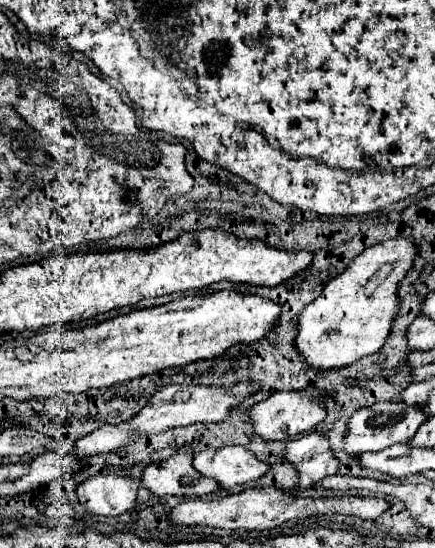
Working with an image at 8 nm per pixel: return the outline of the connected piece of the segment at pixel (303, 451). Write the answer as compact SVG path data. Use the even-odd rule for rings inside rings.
M310 432L300 440L290 440L286 444L286 460L296 466L300 472L300 488L312 488L326 476L338 474L340 460L330 450L328 438Z

